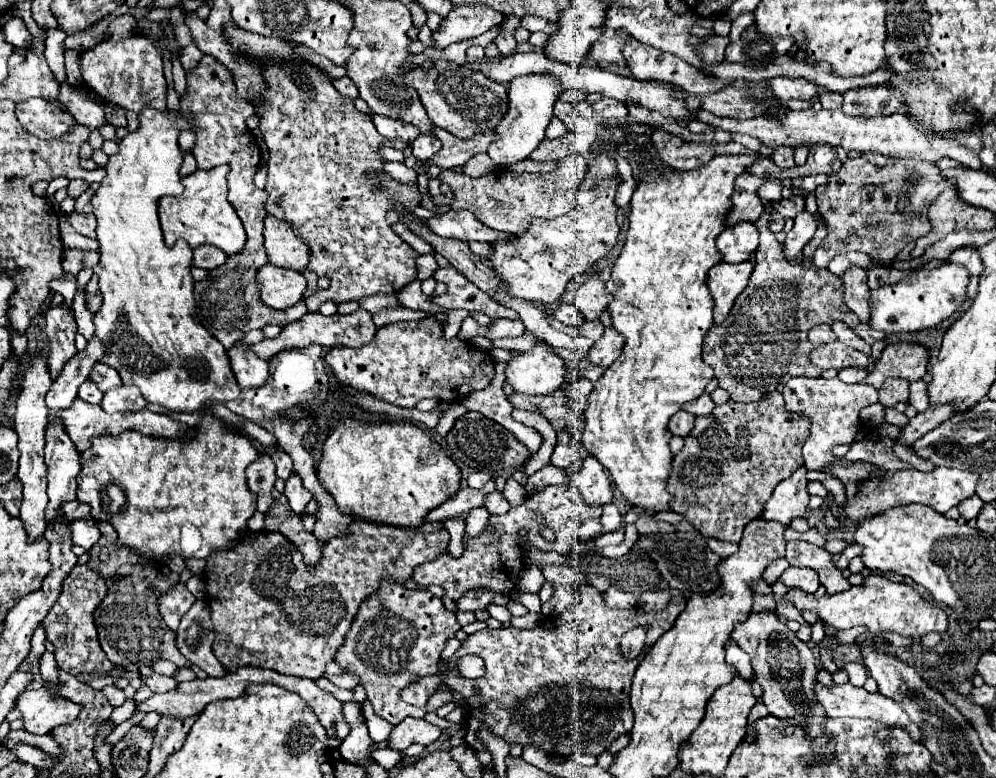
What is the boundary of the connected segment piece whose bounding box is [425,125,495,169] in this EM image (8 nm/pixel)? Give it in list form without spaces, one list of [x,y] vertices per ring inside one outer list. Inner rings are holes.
[[[433,125],[432,132],[441,139],[443,143],[443,149],[439,149],[439,153],[435,153],[433,159],[425,161],[425,167],[429,167],[431,163],[441,167],[441,169],[451,169],[451,167],[459,167],[459,165],[465,165],[471,157],[475,157],[477,153],[485,153],[487,147],[491,145],[491,141],[495,141],[495,131],[487,131],[487,133],[479,133],[471,139],[459,139],[443,129],[439,129]]]

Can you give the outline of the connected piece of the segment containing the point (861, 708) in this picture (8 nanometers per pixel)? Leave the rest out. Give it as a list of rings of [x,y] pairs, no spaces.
[[[817,683],[815,687],[815,693],[819,697],[819,703],[825,707],[827,715],[829,717],[859,717],[859,719],[873,719],[873,721],[879,721],[887,727],[901,727],[901,729],[907,729],[907,733],[911,733],[911,739],[913,741],[921,741],[923,743],[923,731],[919,731],[919,725],[917,723],[911,723],[909,715],[889,697],[881,695],[881,693],[867,693],[865,689],[859,689],[859,687],[853,687],[851,683],[847,685],[835,685],[831,689],[825,689],[821,683]]]

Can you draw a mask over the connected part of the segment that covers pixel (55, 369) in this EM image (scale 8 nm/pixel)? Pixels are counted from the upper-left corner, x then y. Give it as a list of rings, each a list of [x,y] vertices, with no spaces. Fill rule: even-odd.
[[[63,305],[53,307],[45,313],[45,333],[49,339],[49,373],[51,379],[59,377],[59,371],[63,371],[63,365],[75,357],[75,333],[77,323],[71,309],[65,309]]]

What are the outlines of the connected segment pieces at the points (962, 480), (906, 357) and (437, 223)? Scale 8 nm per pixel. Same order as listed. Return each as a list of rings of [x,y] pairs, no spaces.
[[[937,467],[933,473],[921,473],[917,469],[913,471],[887,471],[887,477],[883,479],[871,479],[863,487],[859,487],[857,495],[849,499],[847,519],[851,521],[861,521],[865,517],[883,513],[885,509],[899,507],[899,505],[909,505],[909,503],[921,503],[937,513],[947,513],[949,509],[957,507],[961,501],[969,499],[975,493],[977,485],[977,473],[969,471],[959,471],[959,469],[949,469],[949,467]]]
[[[893,343],[883,349],[883,357],[873,367],[873,371],[867,375],[863,383],[873,385],[879,389],[885,379],[907,379],[907,381],[919,381],[927,373],[927,361],[929,361],[929,349],[921,343]]]
[[[447,211],[441,217],[427,221],[431,231],[435,231],[441,237],[453,237],[461,241],[483,241],[489,245],[495,245],[497,241],[509,241],[511,235],[499,233],[495,229],[487,229],[483,223],[479,223],[471,211]]]

